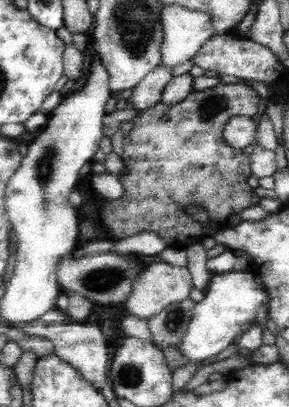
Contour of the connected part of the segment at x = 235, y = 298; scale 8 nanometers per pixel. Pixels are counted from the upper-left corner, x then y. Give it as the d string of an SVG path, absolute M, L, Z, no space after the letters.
M251 272L214 274L204 289L204 298L196 302L187 330L179 340L179 351L185 361L202 361L224 351L234 337L244 331L244 323L255 322L256 311L267 301L260 278Z

